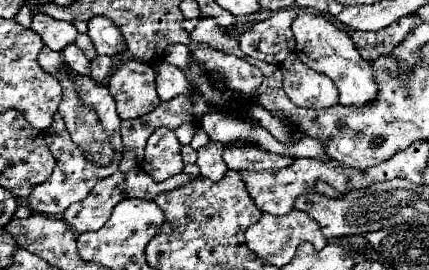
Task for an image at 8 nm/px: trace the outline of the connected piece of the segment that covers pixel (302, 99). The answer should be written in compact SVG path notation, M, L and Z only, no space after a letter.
M294 52L280 64L280 70L284 76L284 92L296 106L330 108L332 104L338 104L334 82L302 64Z

